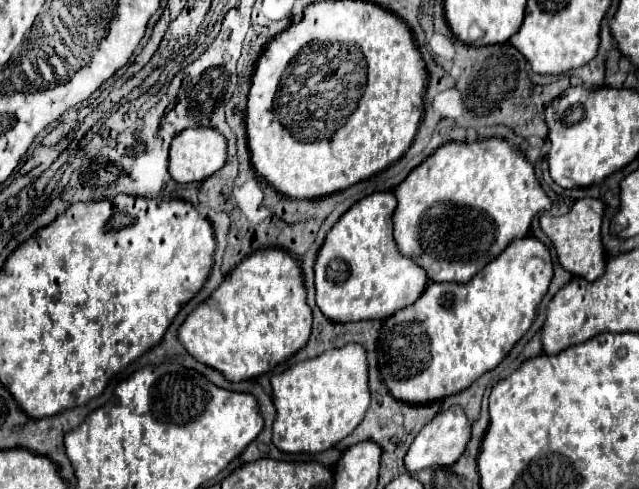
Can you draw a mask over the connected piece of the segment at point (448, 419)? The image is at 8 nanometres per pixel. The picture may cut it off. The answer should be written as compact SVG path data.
M454 405L446 411L440 411L412 441L412 445L404 457L406 469L410 473L416 473L416 471L432 467L432 465L452 465L464 453L468 441L470 441L470 423L462 411L462 407Z

